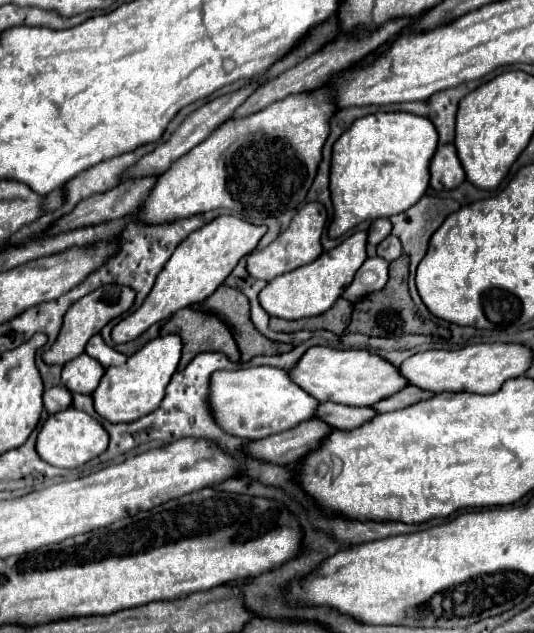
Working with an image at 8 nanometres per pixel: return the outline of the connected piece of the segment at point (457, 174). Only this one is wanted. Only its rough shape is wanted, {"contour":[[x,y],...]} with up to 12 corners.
{"contour":[[439,144],[430,186],[454,190],[466,180],[454,144]]}

